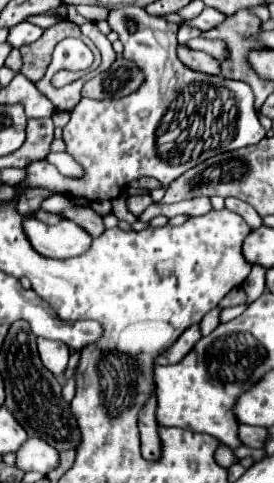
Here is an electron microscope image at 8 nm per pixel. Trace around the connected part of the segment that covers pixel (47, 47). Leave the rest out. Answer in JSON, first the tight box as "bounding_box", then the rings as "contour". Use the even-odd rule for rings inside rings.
{"bounding_box":[19,23,77,81],"contour":[[[59,23],[59,25],[53,25],[49,29],[45,29],[45,33],[41,35],[41,39],[37,39],[35,43],[29,43],[29,45],[23,45],[19,51],[21,51],[21,57],[23,57],[23,67],[21,67],[21,75],[25,75],[29,81],[39,81],[43,75],[45,75],[45,69],[51,61],[51,53],[55,49],[55,45],[59,41],[63,41],[65,37],[75,37],[77,29],[75,23]]]}

